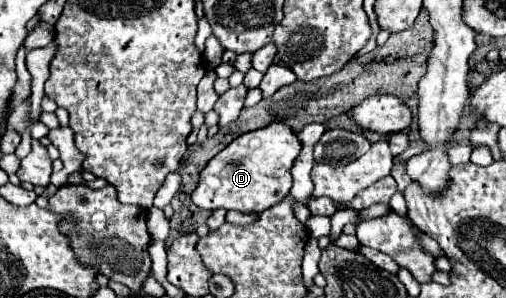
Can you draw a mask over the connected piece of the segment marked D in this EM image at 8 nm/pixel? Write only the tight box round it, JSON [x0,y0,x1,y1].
[190,121,302,213]

